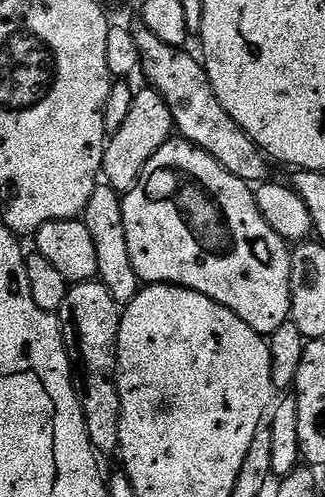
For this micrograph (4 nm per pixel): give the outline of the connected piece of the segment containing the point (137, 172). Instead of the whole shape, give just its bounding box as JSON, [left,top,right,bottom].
[102,85,175,193]

